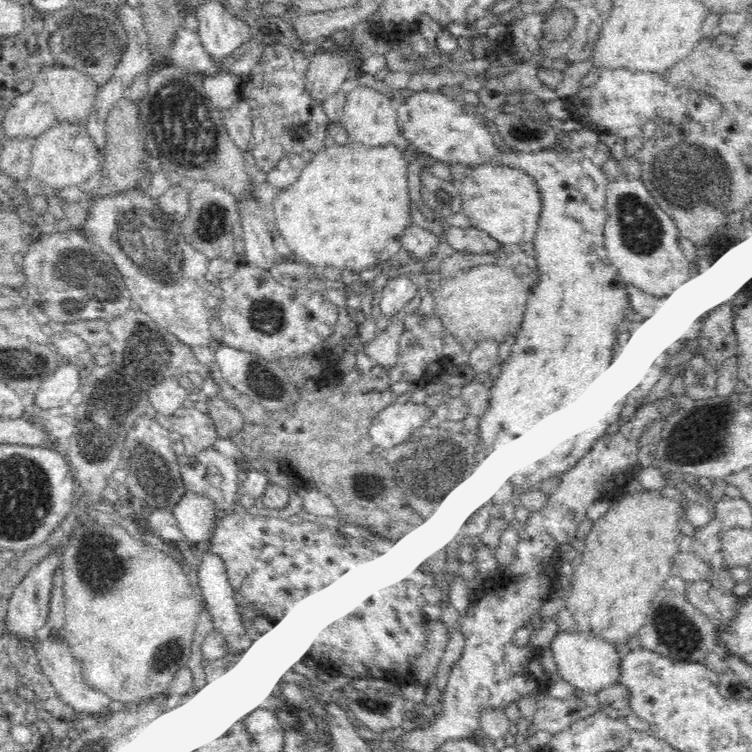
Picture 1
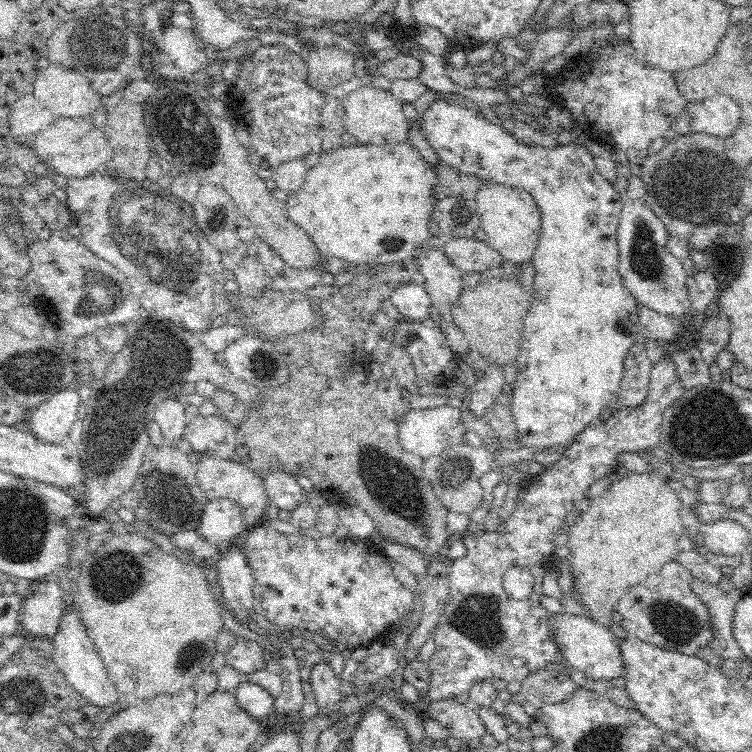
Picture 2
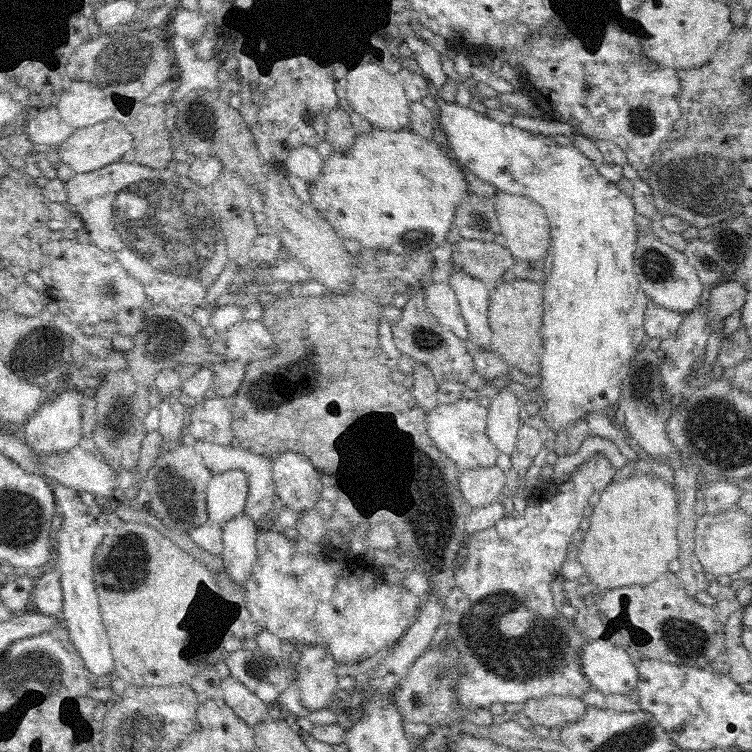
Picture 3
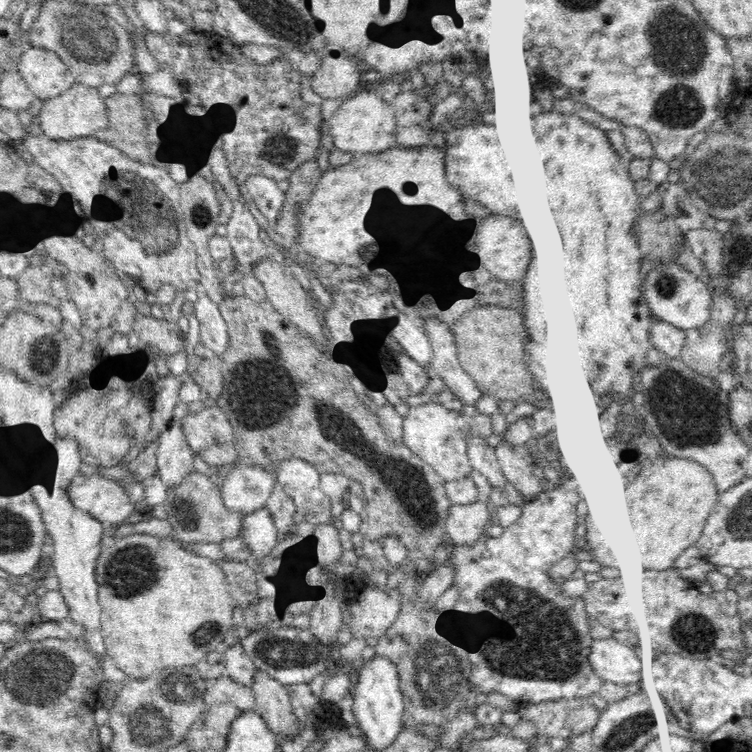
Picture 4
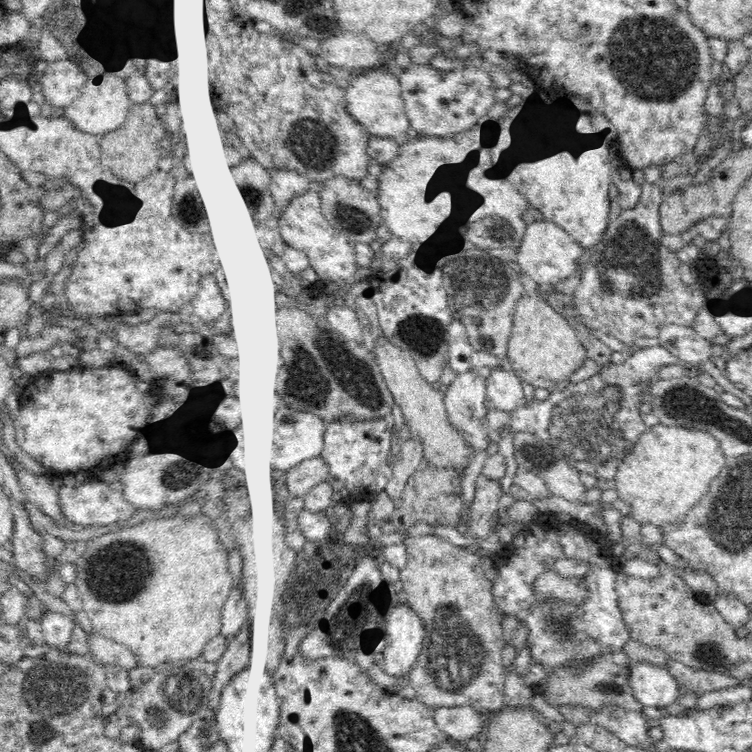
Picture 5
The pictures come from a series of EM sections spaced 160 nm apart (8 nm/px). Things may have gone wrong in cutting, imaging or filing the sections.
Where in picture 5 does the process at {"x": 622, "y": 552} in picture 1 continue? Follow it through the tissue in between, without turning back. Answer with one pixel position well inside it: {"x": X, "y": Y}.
{"x": 673, "y": 466}

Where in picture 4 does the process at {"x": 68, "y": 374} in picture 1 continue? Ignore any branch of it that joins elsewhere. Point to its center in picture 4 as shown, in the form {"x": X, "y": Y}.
{"x": 77, "y": 537}

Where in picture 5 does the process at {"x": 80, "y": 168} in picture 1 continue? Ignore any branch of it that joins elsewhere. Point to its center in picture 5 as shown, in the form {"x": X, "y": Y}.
{"x": 102, "y": 107}

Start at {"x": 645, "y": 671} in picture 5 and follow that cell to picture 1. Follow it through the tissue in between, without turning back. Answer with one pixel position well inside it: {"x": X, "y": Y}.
{"x": 592, "y": 665}

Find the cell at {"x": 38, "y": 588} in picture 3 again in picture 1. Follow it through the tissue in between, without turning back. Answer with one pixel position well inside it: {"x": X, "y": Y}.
{"x": 28, "y": 607}

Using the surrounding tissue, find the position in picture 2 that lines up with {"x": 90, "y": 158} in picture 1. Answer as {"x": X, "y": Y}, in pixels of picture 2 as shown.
{"x": 94, "y": 159}

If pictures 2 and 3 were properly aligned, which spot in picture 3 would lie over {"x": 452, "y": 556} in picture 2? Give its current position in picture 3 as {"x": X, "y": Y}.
{"x": 462, "y": 567}

